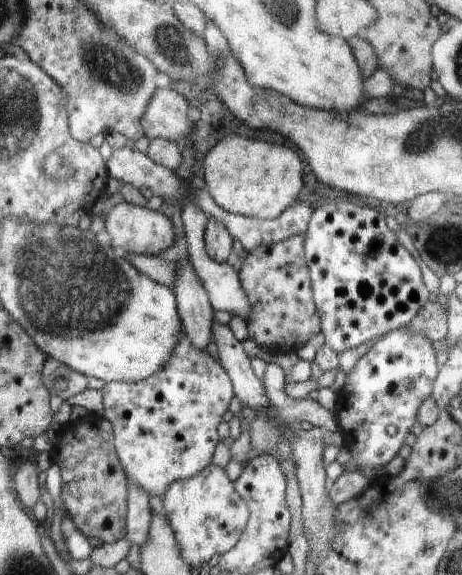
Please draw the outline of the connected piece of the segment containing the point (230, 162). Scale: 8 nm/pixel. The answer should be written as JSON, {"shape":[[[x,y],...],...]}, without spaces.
{"shape":[[[238,135],[224,137],[208,151],[201,161],[201,165],[203,166],[203,185],[213,201],[221,209],[244,215],[244,217],[274,219],[288,208],[288,205],[298,197],[298,193],[302,189],[302,161],[300,161],[300,157],[288,147],[278,147],[276,143],[268,144],[263,139],[250,141],[250,139],[244,139]]]}

